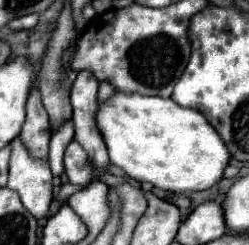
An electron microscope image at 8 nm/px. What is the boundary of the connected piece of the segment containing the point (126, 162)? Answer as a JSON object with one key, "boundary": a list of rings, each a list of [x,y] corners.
{"boundary":[[[114,94],[114,98],[98,108],[98,128],[108,146],[110,162],[122,168],[130,178],[138,182],[150,182],[156,188],[170,192],[194,192],[208,190],[222,180],[230,162],[230,154],[218,136],[218,132],[206,122],[206,118],[192,108],[182,108],[170,98],[138,96],[138,94]]]}

